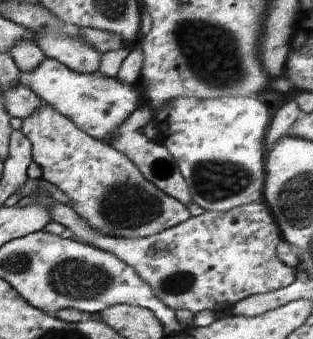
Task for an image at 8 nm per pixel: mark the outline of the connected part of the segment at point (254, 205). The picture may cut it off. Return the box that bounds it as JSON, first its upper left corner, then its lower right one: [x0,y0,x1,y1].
[16,179,297,315]

